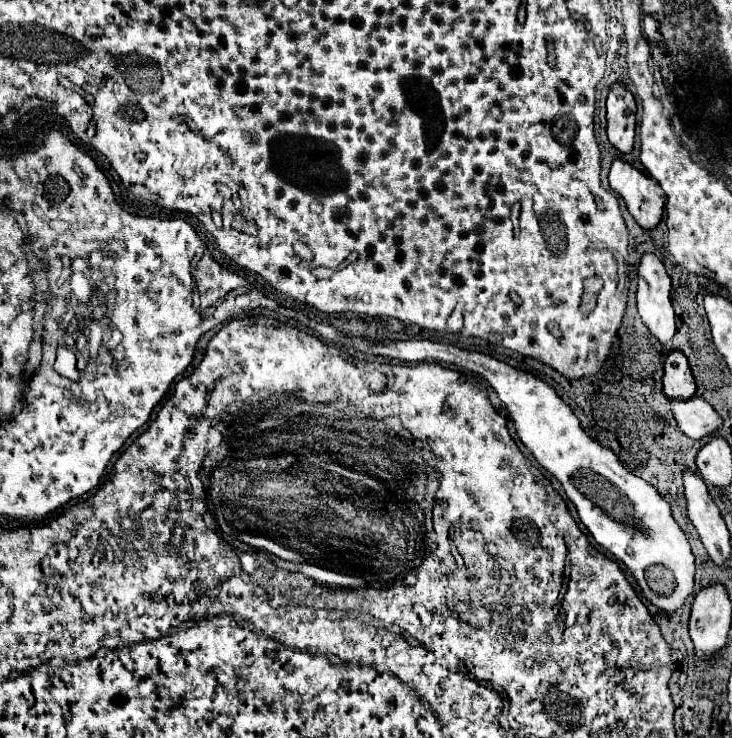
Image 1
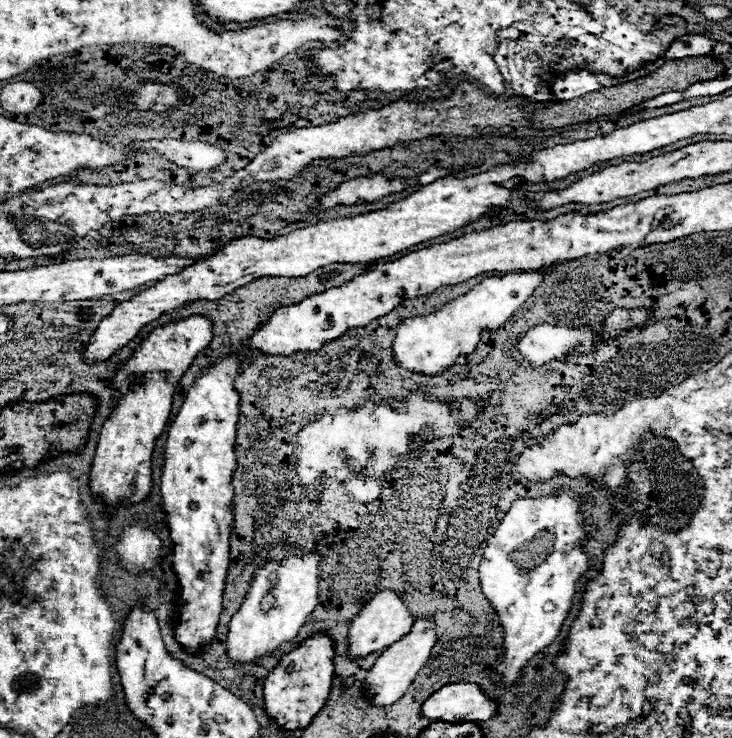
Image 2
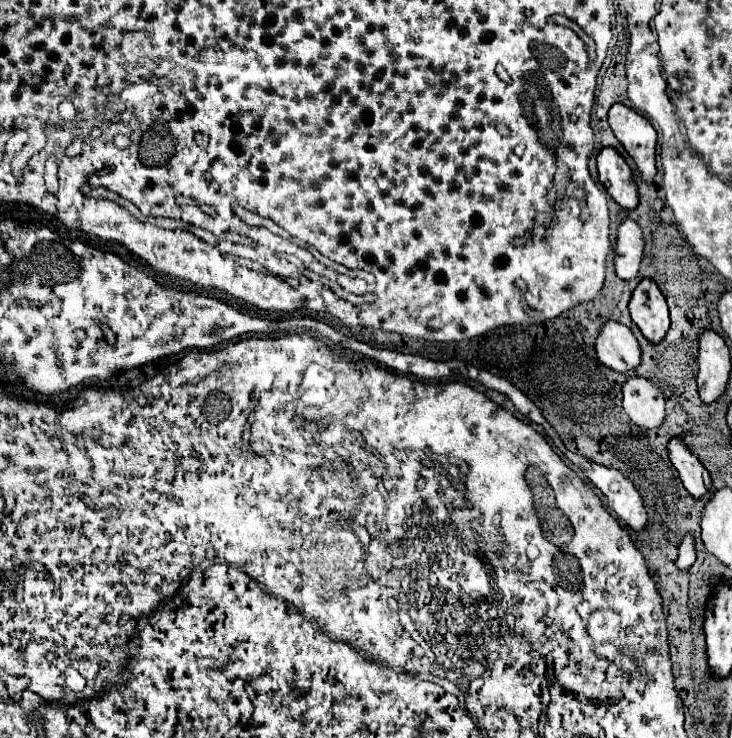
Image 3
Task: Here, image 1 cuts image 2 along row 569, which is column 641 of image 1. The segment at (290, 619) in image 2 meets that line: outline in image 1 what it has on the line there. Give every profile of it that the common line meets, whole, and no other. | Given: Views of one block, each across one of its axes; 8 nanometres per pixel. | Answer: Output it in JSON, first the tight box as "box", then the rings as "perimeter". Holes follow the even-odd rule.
{"box":[638,254,676,344],"perimeter":[[[644,254],[638,268],[638,314],[652,336],[662,344],[676,334],[676,316],[670,300],[670,276],[654,254]]]}

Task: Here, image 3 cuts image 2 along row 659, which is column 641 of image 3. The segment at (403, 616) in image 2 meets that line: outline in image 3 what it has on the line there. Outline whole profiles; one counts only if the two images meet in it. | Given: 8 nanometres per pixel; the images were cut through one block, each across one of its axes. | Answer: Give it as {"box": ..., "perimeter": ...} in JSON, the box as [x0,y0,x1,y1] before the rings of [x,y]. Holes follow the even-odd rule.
{"box":[596,322,640,374],"perimeter":[[[606,322],[596,338],[596,354],[610,370],[628,374],[640,366],[640,346],[628,326]]]}

